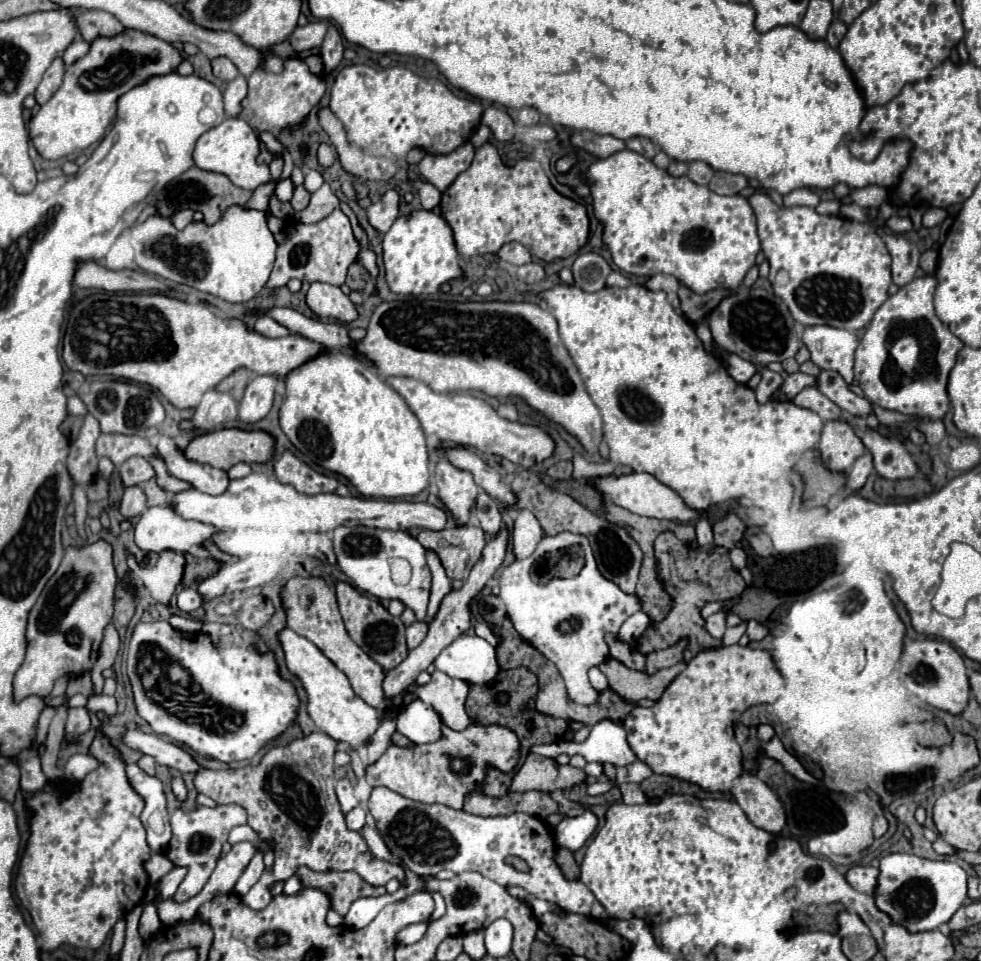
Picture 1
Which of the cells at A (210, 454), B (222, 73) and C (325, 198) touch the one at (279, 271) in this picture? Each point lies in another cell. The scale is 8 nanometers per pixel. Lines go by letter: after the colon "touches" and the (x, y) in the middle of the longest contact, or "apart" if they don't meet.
A: apart
B: apart
C: touches (318, 220)

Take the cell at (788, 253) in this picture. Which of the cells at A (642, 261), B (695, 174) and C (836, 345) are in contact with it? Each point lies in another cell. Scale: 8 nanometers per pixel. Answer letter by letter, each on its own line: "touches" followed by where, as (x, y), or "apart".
A: touches (756, 224)
B: apart
C: touches (831, 326)

